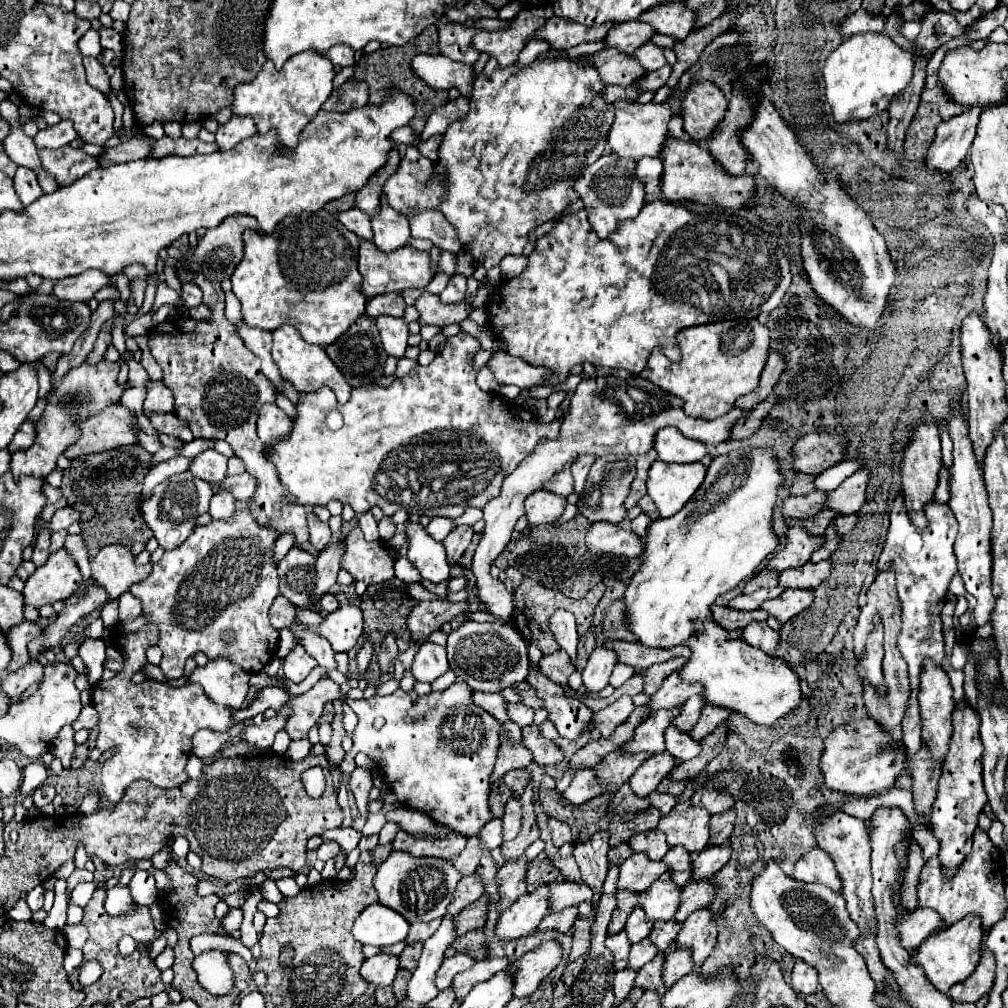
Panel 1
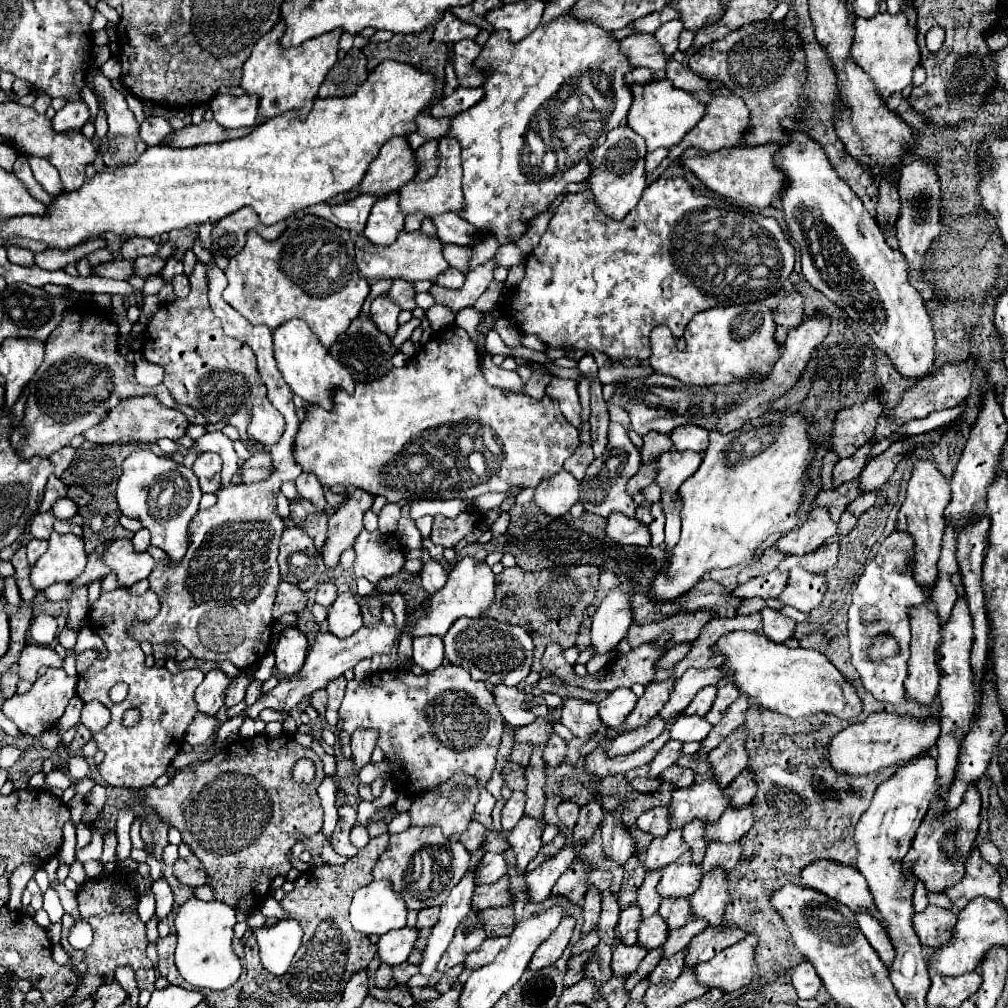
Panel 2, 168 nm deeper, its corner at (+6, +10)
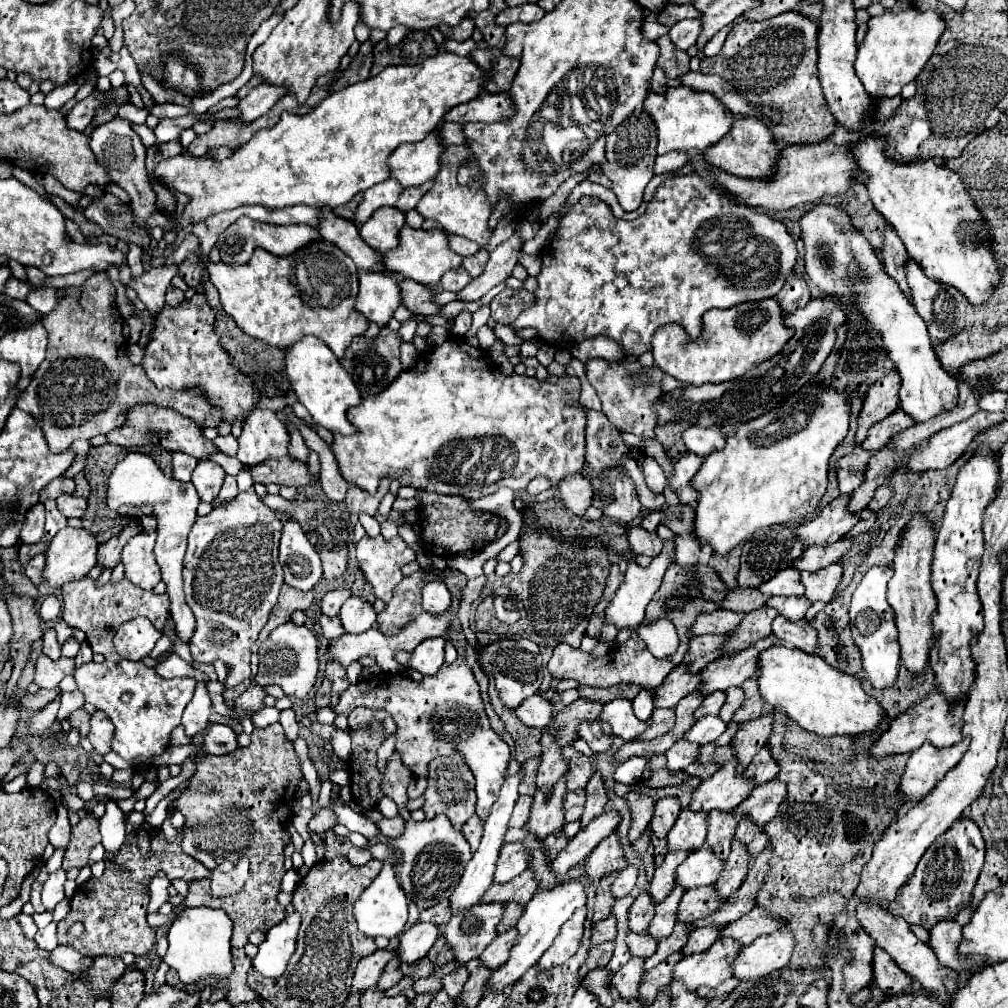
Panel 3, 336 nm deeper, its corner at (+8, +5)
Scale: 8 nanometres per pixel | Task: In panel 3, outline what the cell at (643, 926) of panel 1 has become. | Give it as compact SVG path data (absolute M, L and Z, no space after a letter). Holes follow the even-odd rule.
M668 851L664 863L656 867L652 883L650 883L650 895L654 901L662 901L676 885L676 869L678 865L688 857L690 851Z

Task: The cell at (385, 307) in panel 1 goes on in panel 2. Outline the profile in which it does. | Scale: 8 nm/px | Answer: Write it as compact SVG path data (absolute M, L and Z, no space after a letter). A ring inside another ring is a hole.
M394 280L392 288L386 292L386 298L390 298L394 304L398 304L402 310L414 310L414 286L406 280Z

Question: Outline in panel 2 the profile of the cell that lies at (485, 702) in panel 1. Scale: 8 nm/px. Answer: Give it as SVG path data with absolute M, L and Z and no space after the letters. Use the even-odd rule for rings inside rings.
M496 684L496 686L492 686L492 696L494 696L494 704L498 706L506 724L518 728L518 726L526 726L528 722L536 720L536 716L530 710L522 708L524 692L518 692L512 686Z

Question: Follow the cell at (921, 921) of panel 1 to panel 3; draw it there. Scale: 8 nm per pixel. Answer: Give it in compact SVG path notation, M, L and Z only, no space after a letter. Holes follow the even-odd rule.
M940 921L930 931L930 947L936 953L938 961L944 967L954 969L956 973L966 973L968 977L972 977L974 973L982 971L982 967L986 967L986 957L976 957L976 955L962 957L958 953L960 941L962 941L962 925L958 925L956 921L944 921L944 923Z

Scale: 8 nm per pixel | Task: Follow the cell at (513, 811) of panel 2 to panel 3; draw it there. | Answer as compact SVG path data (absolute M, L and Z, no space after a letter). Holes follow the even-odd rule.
M528 795L518 797L512 819L510 819L510 827L524 827L526 825L528 815L530 815L530 805L532 805L532 797L528 797Z

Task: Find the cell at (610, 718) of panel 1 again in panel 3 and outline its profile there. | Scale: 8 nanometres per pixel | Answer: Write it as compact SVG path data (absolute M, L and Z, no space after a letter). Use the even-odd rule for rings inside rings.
M614 699L614 701L606 703L600 721L608 721L612 725L612 733L626 741L636 739L636 735L646 731L650 725L648 721L640 721L634 715L632 701L628 701L628 699Z

